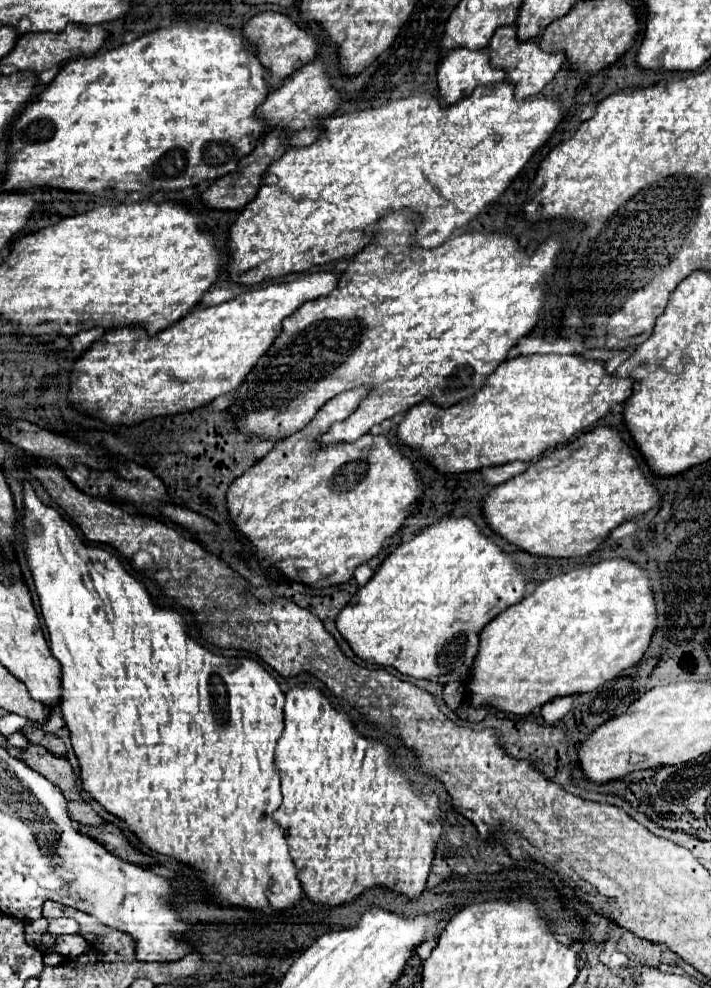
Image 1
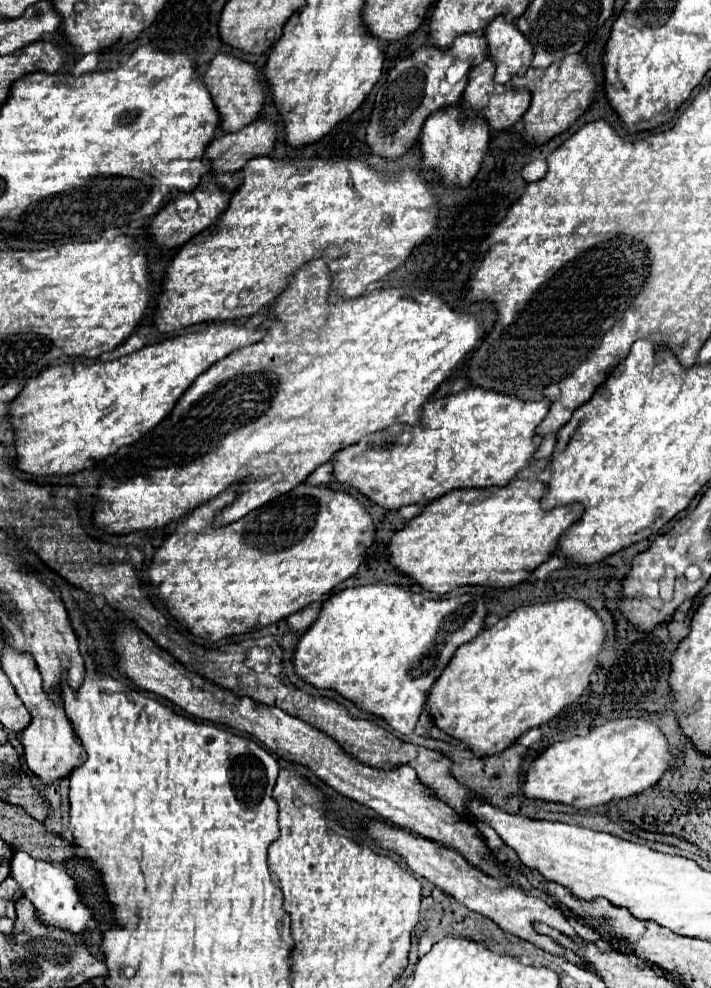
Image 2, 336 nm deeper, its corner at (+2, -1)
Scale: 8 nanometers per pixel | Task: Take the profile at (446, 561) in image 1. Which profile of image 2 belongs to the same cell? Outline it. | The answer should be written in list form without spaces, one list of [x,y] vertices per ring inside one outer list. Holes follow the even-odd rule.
[[[365,585],[333,593],[321,607],[319,617],[299,639],[293,653],[295,673],[317,689],[333,689],[361,711],[385,719],[391,729],[411,735],[423,711],[431,685],[447,667],[459,645],[471,641],[483,629],[487,611],[481,597],[455,595],[449,599],[423,599],[407,587],[393,585]]]

